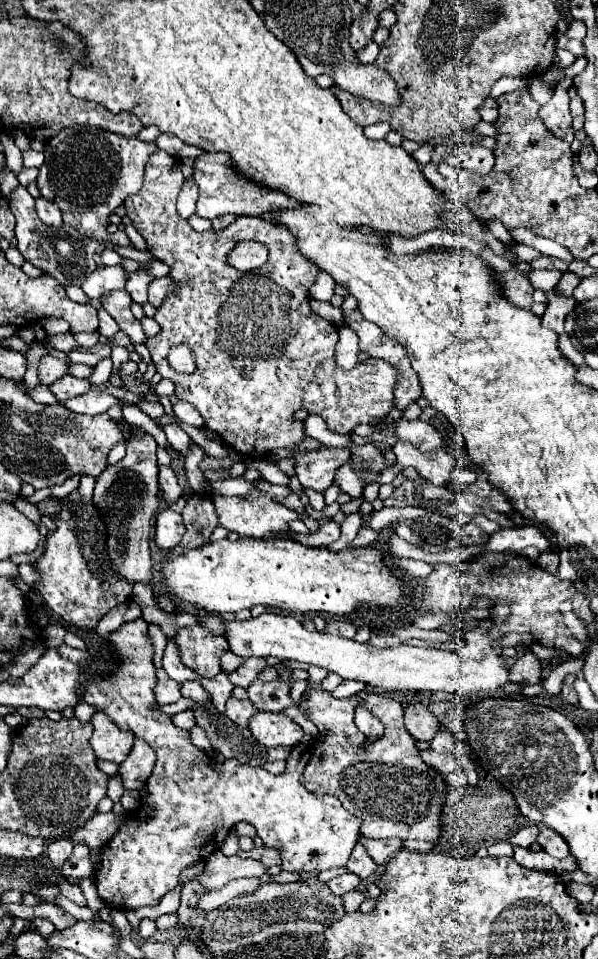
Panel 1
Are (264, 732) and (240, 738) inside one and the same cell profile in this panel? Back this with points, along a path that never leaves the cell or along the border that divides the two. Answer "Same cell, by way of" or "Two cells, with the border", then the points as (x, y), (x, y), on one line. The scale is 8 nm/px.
Two cells, with the border (248, 728), (250, 729), (251, 737), (254, 737), (255, 741), (258, 741), (259, 745), (265, 747), (291, 745), (299, 746)

